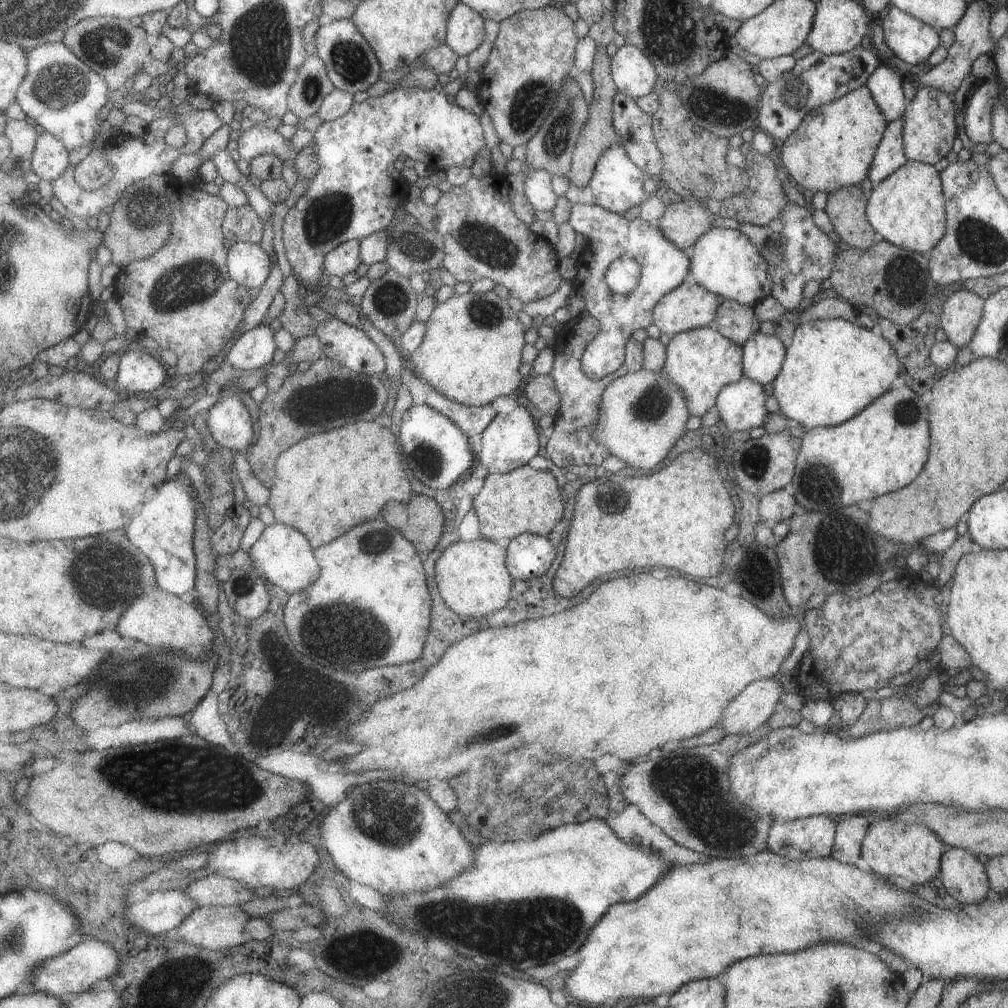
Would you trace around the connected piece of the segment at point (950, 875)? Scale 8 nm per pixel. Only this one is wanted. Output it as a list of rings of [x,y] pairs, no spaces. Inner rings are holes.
[[[948,847],[941,853],[938,878],[961,904],[979,904],[990,890],[984,864],[965,849]]]

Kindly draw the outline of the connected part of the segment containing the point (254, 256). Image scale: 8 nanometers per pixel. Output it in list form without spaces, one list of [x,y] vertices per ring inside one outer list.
[[[236,242],[228,249],[231,276],[249,288],[261,288],[272,271],[271,256],[257,243]]]

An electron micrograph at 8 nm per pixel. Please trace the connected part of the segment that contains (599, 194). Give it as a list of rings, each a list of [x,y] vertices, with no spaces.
[[[615,143],[613,146],[606,148],[597,159],[588,188],[579,188],[570,181],[569,189],[565,195],[572,203],[597,205],[605,210],[623,214],[631,206],[639,205],[643,196],[647,195],[646,192],[643,192],[641,184],[643,184],[641,168],[634,164],[624,148],[621,148],[621,145]]]

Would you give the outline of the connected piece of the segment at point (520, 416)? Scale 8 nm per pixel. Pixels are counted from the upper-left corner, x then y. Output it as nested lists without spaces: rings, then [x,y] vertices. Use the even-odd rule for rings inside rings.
[[[519,405],[513,412],[498,413],[492,423],[482,432],[481,448],[476,454],[478,463],[483,464],[489,472],[508,473],[524,467],[539,454],[539,430],[533,414]]]

